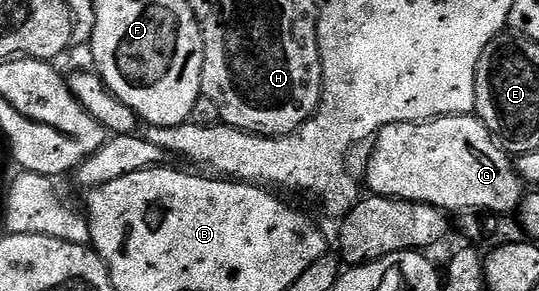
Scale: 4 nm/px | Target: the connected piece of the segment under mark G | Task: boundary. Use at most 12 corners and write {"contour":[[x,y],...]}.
{"contour":[[472,115],[377,132],[363,183],[446,213],[513,213],[514,160]]}

